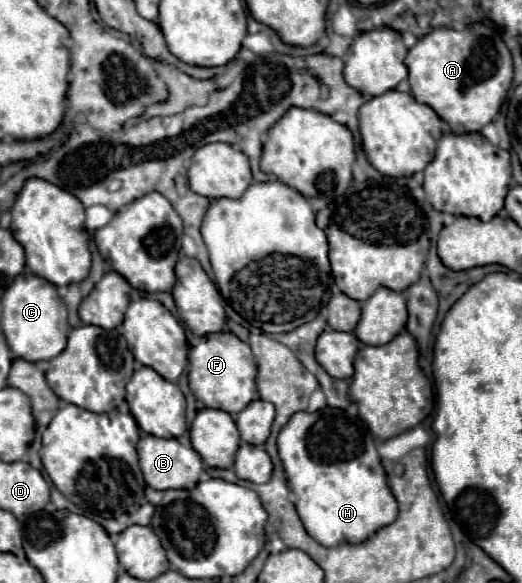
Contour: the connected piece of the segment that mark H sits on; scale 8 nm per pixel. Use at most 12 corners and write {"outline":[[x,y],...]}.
{"outline":[[345,410],[297,412],[277,450],[323,546],[397,516],[373,436]]}

